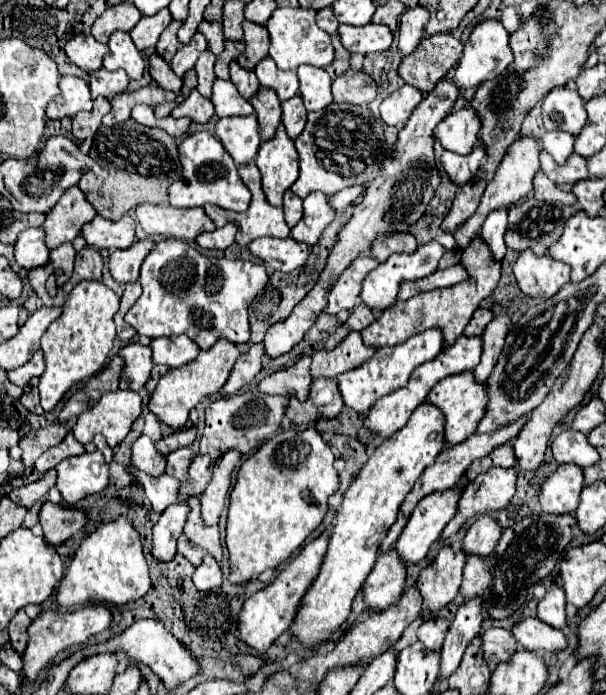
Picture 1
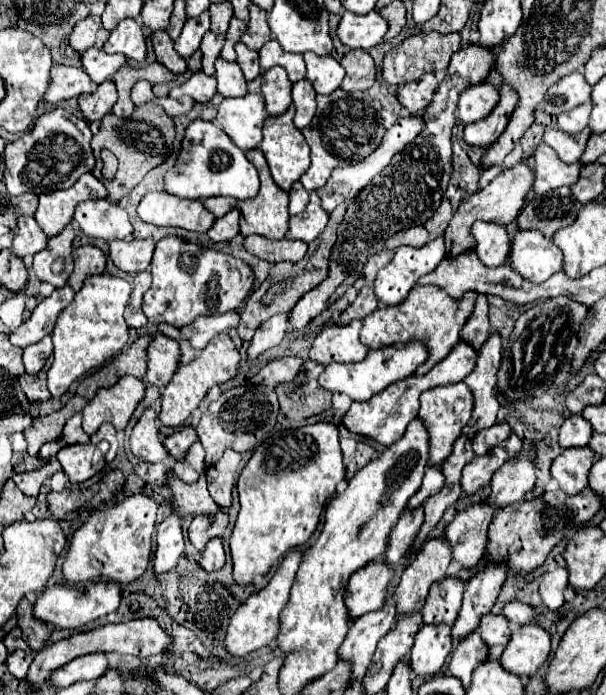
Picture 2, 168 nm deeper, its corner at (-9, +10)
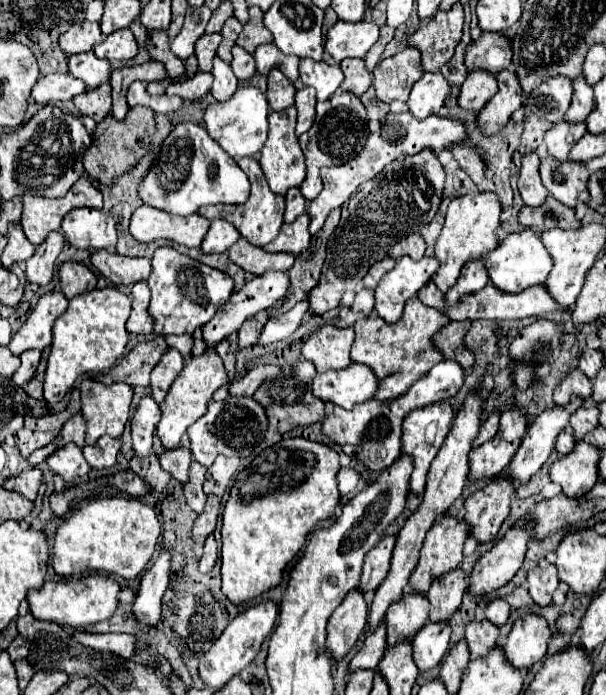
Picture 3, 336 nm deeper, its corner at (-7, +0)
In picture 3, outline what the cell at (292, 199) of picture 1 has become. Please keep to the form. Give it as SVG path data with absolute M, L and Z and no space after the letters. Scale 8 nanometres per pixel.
M291 188L285 194L287 200L287 210L285 210L285 222L293 222L297 216L307 212L307 202L303 198L303 194L299 192L299 188Z

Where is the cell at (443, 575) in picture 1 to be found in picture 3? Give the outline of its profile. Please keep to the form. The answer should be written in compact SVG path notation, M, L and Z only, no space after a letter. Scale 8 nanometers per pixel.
M495 478L489 486L477 490L465 500L465 522L477 544L491 542L503 520L509 516L511 494L515 492L513 482L507 478Z

